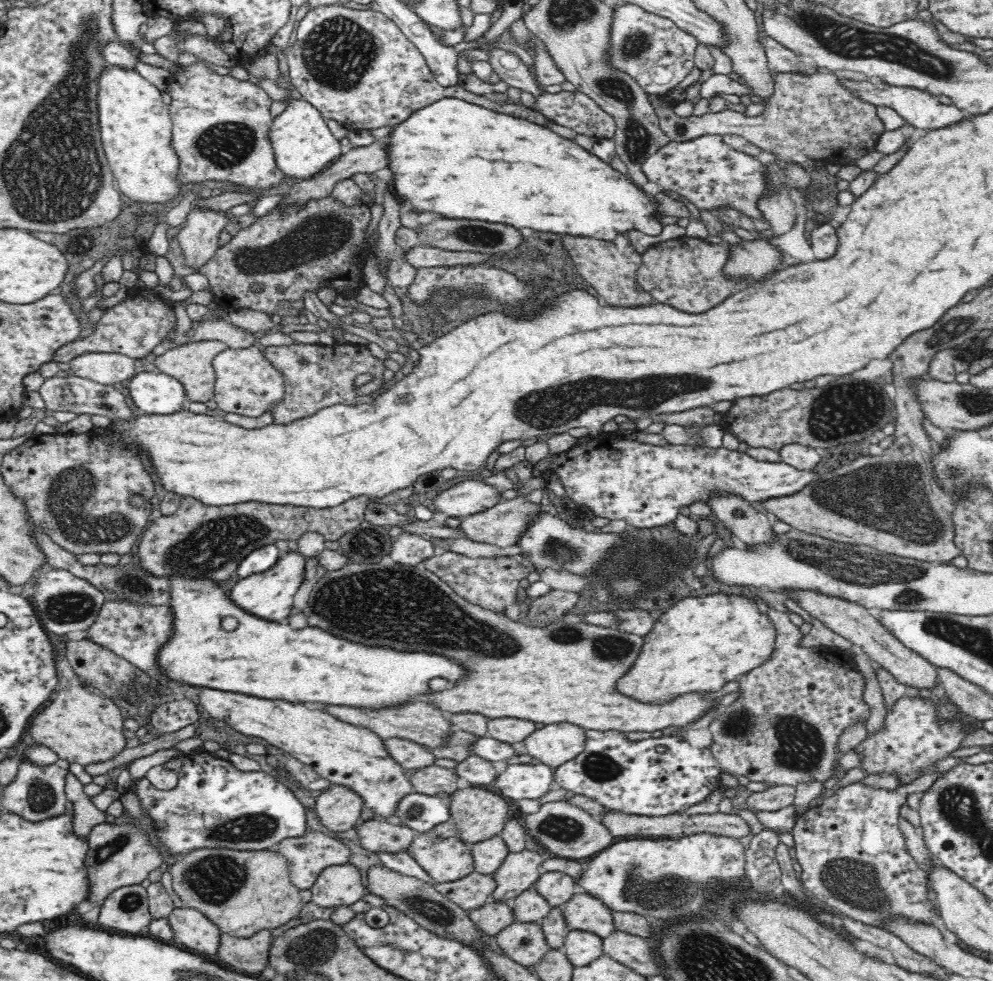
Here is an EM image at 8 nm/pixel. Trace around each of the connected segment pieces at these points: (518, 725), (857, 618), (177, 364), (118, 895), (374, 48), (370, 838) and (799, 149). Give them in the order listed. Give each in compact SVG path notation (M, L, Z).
M520 718L488 719L487 735L508 744L522 742L536 730L536 723Z
M804 588L804 590L787 590L789 598L794 599L812 617L818 619L822 624L830 628L832 633L844 637L853 646L862 649L866 656L878 662L880 667L886 669L900 684L916 687L918 690L934 690L940 686L937 668L916 654L912 649L906 648L900 640L896 639L886 628L883 628L878 619L868 613L866 607L839 596L828 596L817 590Z
M206 340L192 342L178 348L168 349L165 354L156 357L156 366L162 373L173 376L185 388L186 396L191 402L208 402L215 398L215 368L212 361L217 354L228 349L225 342Z
M141 884L117 888L105 898L98 917L98 924L136 934L153 919L149 909L149 894Z
M340 3L318 5L311 8L297 24L296 36L294 36L296 40L286 54L292 85L306 101L320 111L326 120L332 118L342 122L350 130L363 128L372 130L388 125L394 127L412 116L413 112L434 104L444 97L458 97L470 104L527 119L538 125L544 125L547 121L542 114L521 103L501 105L499 102L492 101L489 96L477 96L459 85L442 87L435 80L433 72L418 48L400 31L391 18L379 12L377 8L361 10L345 7Z
M374 818L356 825L361 845L375 853L408 852L416 832L389 819Z
M817 69L813 74L806 72L776 72L773 76L774 96L770 98L762 114L755 117L745 117L740 112L724 109L721 112L710 112L697 116L680 117L674 113L673 105L664 102L663 96L650 95L649 101L654 112L658 115L660 129L670 137L670 140L684 142L698 138L704 134L724 135L735 134L744 137L756 147L760 147L769 153L774 153L778 161L797 163L801 165L807 161L827 161L832 169L843 167L850 162L856 163L856 159L864 157L876 150L877 141L884 134L884 122L876 113L876 105L866 102L856 93L852 93L848 87L842 85L834 70Z

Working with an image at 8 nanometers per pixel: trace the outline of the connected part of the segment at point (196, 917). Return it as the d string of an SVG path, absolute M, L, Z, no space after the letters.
M182 906L170 913L169 923L174 938L171 944L204 954L216 954L220 946L220 932L208 917L195 908Z

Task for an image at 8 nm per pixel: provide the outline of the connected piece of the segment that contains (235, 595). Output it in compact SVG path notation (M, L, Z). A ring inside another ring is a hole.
M288 550L268 571L241 578L232 588L229 596L242 610L264 620L280 622L290 616L294 594L306 577L306 558L297 551Z

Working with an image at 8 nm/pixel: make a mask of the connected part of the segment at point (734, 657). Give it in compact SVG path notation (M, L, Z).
M712 593L706 596L699 597L686 597L673 604L666 612L655 615L655 624L653 630L644 637L644 644L642 645L642 652L638 656L638 660L634 662L632 670L629 670L624 678L620 679L617 684L618 690L626 696L632 696L636 700L642 700L642 702L664 702L676 694L686 694L686 692L716 692L718 688L722 688L726 682L732 682L746 674L755 668L758 668L761 664L764 664L770 659L771 654L775 650L775 638L778 632L774 627L774 622L769 619L760 609L757 601L747 596L724 594L724 593Z

